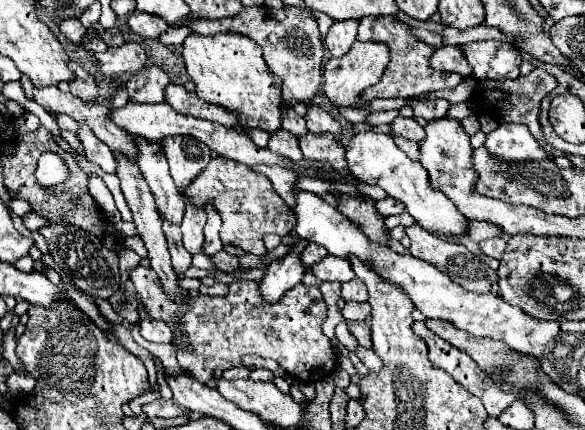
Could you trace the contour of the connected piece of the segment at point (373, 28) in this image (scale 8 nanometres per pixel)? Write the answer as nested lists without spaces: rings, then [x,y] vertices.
[[[368,16],[360,20],[360,28],[358,28],[358,38],[360,40],[378,40],[378,42],[386,42],[390,46],[390,64],[384,70],[382,80],[378,82],[378,86],[372,86],[368,90],[364,90],[364,94],[360,94],[360,106],[368,104],[374,98],[410,98],[410,96],[420,96],[420,94],[428,94],[428,92],[436,92],[436,90],[450,90],[456,88],[464,76],[460,74],[444,74],[440,70],[432,70],[430,66],[430,56],[436,52],[436,48],[416,40],[410,32],[408,26],[400,20],[388,18],[388,16]]]

